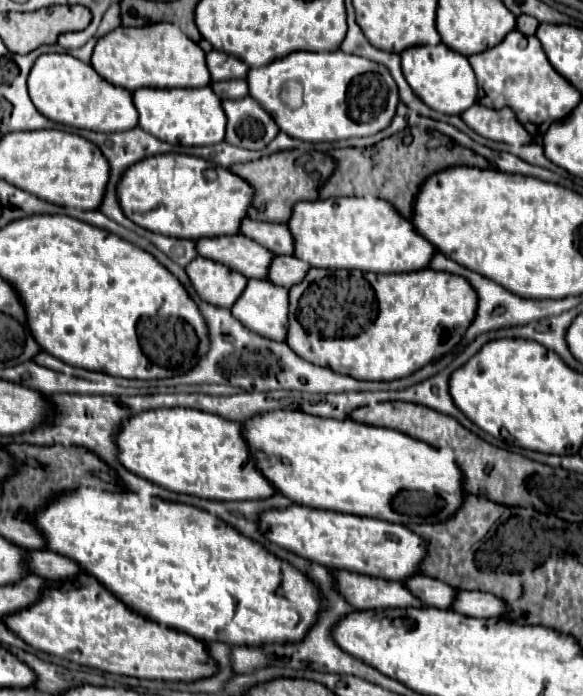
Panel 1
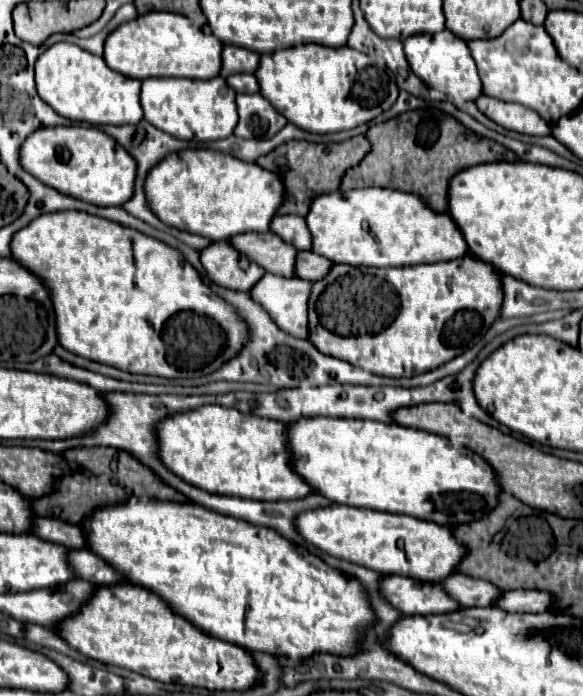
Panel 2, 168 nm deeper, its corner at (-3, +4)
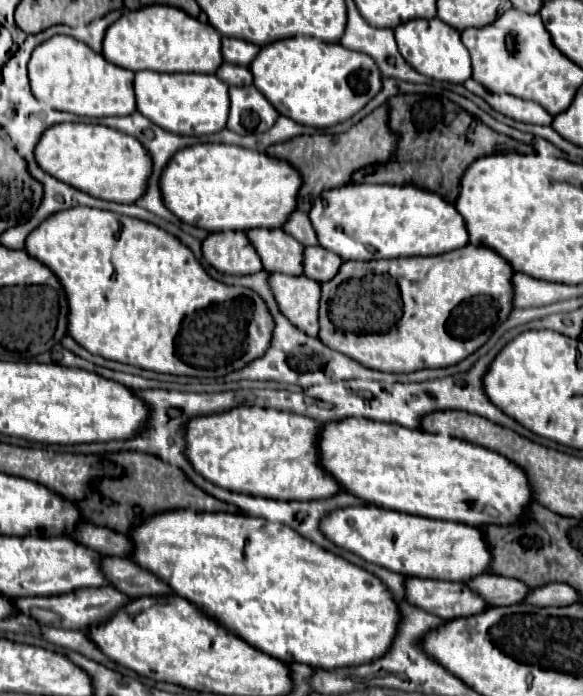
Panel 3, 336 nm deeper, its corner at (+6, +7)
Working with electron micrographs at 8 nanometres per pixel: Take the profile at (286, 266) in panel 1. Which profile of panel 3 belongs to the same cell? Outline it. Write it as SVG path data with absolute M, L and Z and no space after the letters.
M310 246L304 250L304 276L316 280L316 282L326 282L328 278L334 278L338 268L342 264L342 258L336 254L320 248L320 246Z

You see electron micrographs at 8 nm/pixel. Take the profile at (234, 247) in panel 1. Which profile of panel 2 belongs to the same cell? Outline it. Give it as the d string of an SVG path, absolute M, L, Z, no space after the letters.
M273 231L267 233L241 233L229 239L235 249L249 255L257 265L261 265L267 273L293 277L295 275L295 257L297 249L285 243Z

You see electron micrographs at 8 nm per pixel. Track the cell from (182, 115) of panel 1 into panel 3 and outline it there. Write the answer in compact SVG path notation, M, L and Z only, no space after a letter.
M136 72L134 78L136 108L150 122L160 128L184 134L184 136L202 136L224 130L228 120L228 86L220 82L214 74L162 74L162 72Z

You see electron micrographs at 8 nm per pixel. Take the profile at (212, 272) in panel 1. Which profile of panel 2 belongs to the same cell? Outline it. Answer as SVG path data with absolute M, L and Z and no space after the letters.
M217 241L205 247L201 251L201 263L217 285L225 285L229 289L251 291L265 275L265 269L239 253L229 241Z

